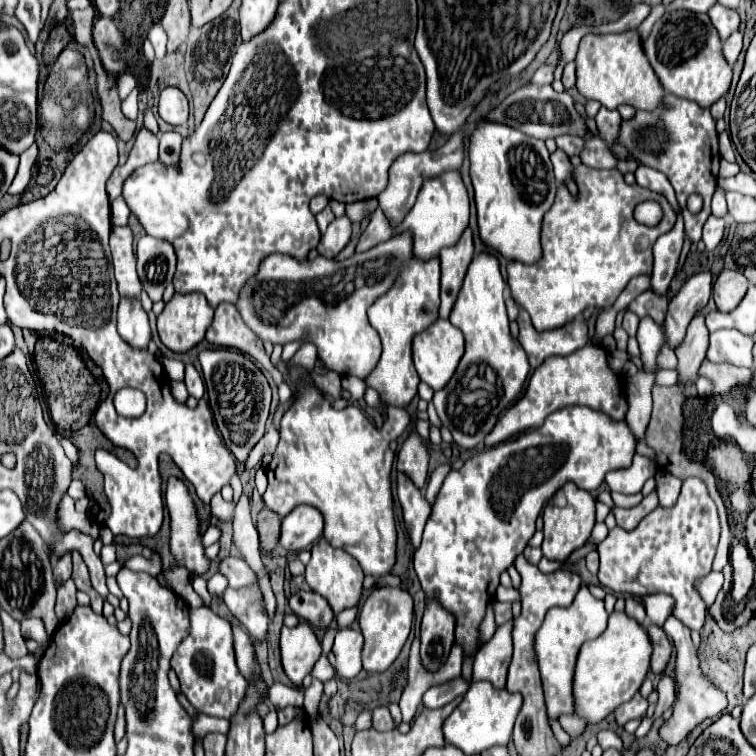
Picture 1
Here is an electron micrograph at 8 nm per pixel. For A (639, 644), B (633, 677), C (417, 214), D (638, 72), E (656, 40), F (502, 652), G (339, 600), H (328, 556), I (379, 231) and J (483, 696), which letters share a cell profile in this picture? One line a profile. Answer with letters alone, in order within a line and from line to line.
A B
C
D
E
F
G H
I
J

